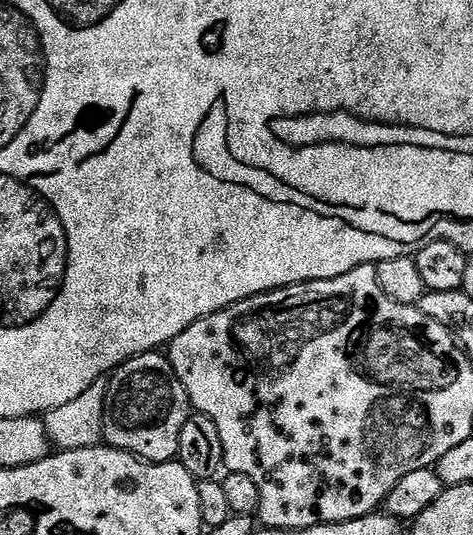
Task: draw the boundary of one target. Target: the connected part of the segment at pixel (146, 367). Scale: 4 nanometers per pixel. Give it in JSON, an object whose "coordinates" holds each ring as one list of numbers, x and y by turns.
{"coordinates":[[162,353,138,355,109,376,104,401,105,442,147,463,169,463,177,456,180,429,191,414,190,399]]}

